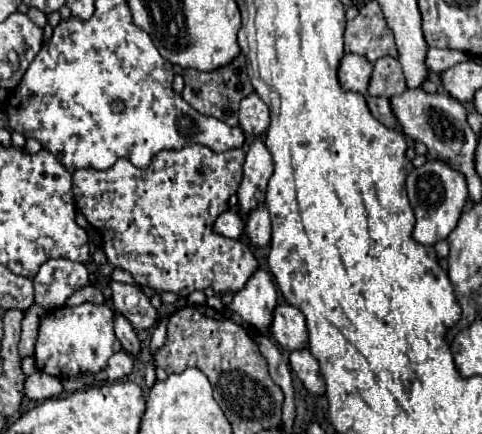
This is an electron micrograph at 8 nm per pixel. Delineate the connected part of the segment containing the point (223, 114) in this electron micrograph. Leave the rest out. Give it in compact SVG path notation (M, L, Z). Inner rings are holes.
M241 54L235 62L231 62L225 68L219 68L215 72L201 72L201 70L193 70L187 68L183 70L183 80L185 80L185 88L183 88L183 100L193 106L197 112L205 114L205 116L213 116L229 126L237 126L237 112L239 112L239 102L253 94L253 86L249 82L247 76L247 58Z

